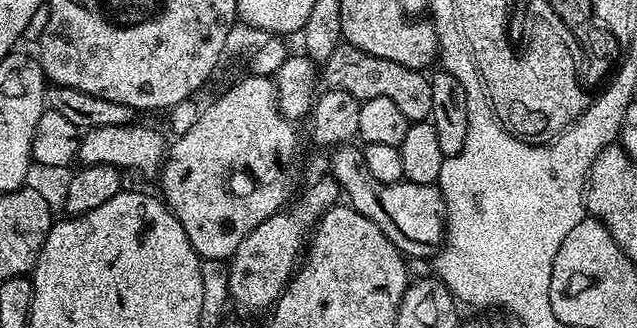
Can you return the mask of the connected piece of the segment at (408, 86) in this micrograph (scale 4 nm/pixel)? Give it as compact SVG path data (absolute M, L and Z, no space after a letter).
M344 42L336 49L335 59L340 60L340 80L338 87L354 94L360 101L370 98L390 98L406 114L410 122L424 122L432 115L434 94L432 82L421 69L398 66L398 62L390 62L386 58L374 58L374 54L366 54L353 44Z

